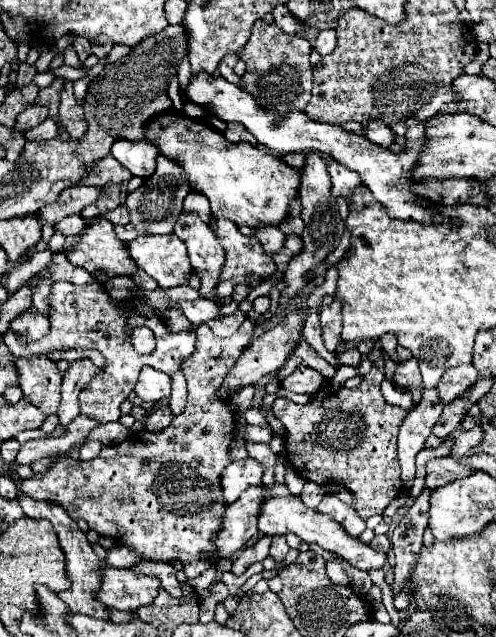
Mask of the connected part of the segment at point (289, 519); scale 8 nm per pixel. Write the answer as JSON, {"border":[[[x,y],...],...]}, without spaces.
{"border":[[[274,484],[272,488],[266,490],[266,502],[262,504],[262,512],[260,512],[260,520],[258,520],[258,530],[262,534],[268,536],[282,536],[288,532],[294,532],[298,538],[302,538],[304,542],[312,544],[316,542],[318,546],[322,546],[328,552],[338,554],[340,558],[344,558],[350,566],[370,572],[370,570],[380,570],[386,562],[386,554],[372,550],[368,544],[362,544],[358,538],[350,538],[342,526],[338,522],[334,522],[330,516],[322,516],[316,510],[310,510],[308,506],[304,506],[304,502],[286,502],[286,498],[292,498],[292,494],[288,492],[286,486]]]}

